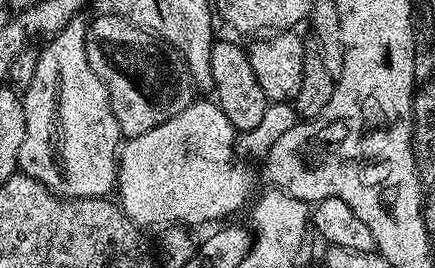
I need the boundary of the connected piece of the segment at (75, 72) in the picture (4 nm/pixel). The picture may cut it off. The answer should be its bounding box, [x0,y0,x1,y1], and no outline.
[17,16,123,198]

